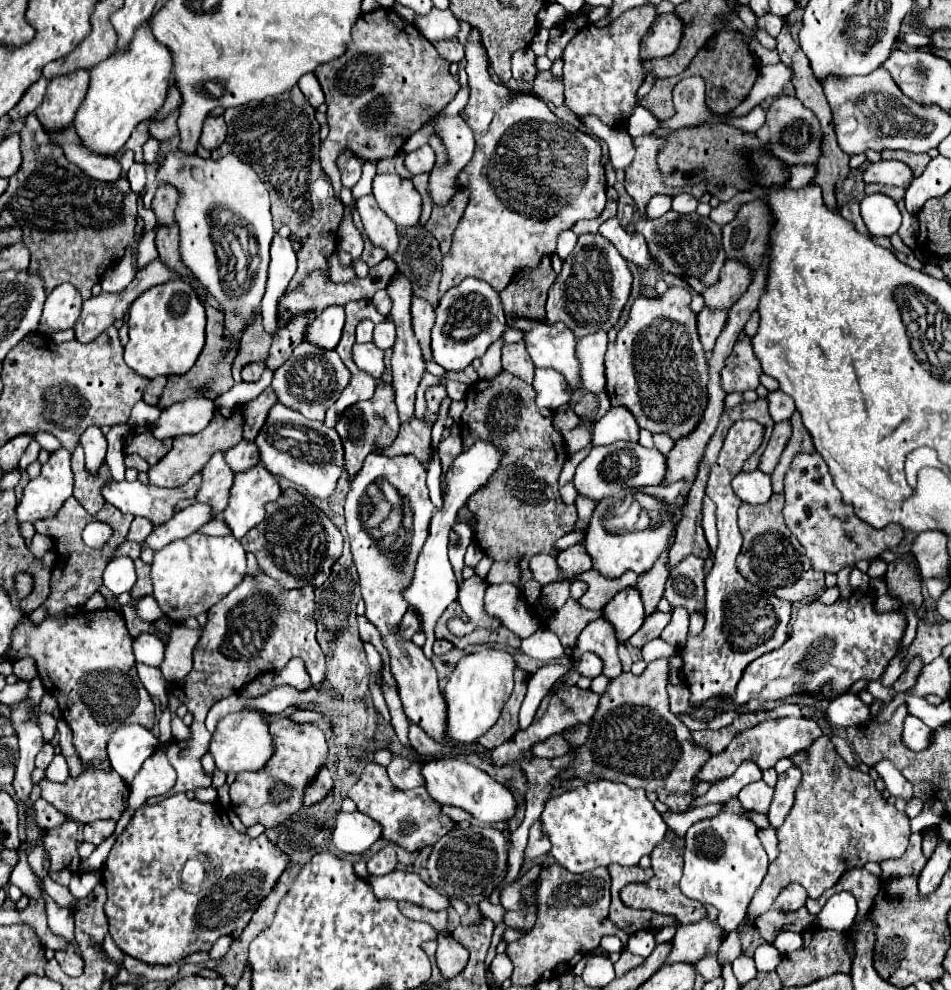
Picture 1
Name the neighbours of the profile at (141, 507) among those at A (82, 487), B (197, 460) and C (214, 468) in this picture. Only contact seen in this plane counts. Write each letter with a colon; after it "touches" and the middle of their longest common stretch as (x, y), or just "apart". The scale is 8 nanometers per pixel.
A: touches (99, 489)
B: touches (175, 487)
C: touches (199, 483)

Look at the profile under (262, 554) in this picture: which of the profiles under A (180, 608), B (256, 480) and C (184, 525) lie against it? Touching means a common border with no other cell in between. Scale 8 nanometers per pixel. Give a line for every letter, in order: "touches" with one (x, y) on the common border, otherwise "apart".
A: touches (242, 547)
B: touches (264, 516)
C: apart

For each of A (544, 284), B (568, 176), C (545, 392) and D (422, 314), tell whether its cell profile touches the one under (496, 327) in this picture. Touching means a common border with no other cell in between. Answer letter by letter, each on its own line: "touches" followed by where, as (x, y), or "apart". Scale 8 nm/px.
A: touches (501, 303)
B: touches (473, 278)
C: apart
D: touches (430, 333)

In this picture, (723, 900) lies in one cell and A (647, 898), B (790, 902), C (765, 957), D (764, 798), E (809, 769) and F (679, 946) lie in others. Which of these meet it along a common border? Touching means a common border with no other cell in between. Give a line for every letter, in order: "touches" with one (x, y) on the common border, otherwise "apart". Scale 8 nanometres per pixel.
A: touches (681, 876)
B: apart
C: apart
D: touches (741, 803)
E: touches (759, 885)
F: touches (721, 927)

